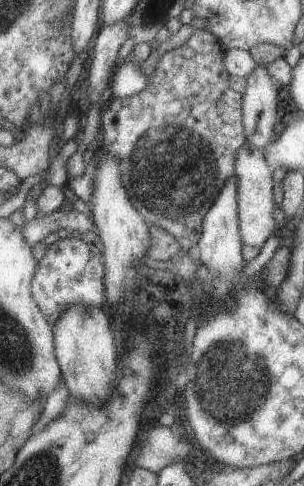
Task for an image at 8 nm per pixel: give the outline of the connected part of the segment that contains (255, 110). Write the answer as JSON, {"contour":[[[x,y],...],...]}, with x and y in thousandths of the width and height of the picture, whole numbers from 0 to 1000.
{"contour":[[[852,130],[845,140],[809,160],[809,181],[796,189],[793,210],[796,255],[809,294],[819,300],[832,300],[832,305],[872,307],[875,298],[891,290],[888,282],[898,276],[911,222],[911,206],[905,202],[911,187],[905,179],[891,173],[891,158],[878,152],[878,144]]]}

